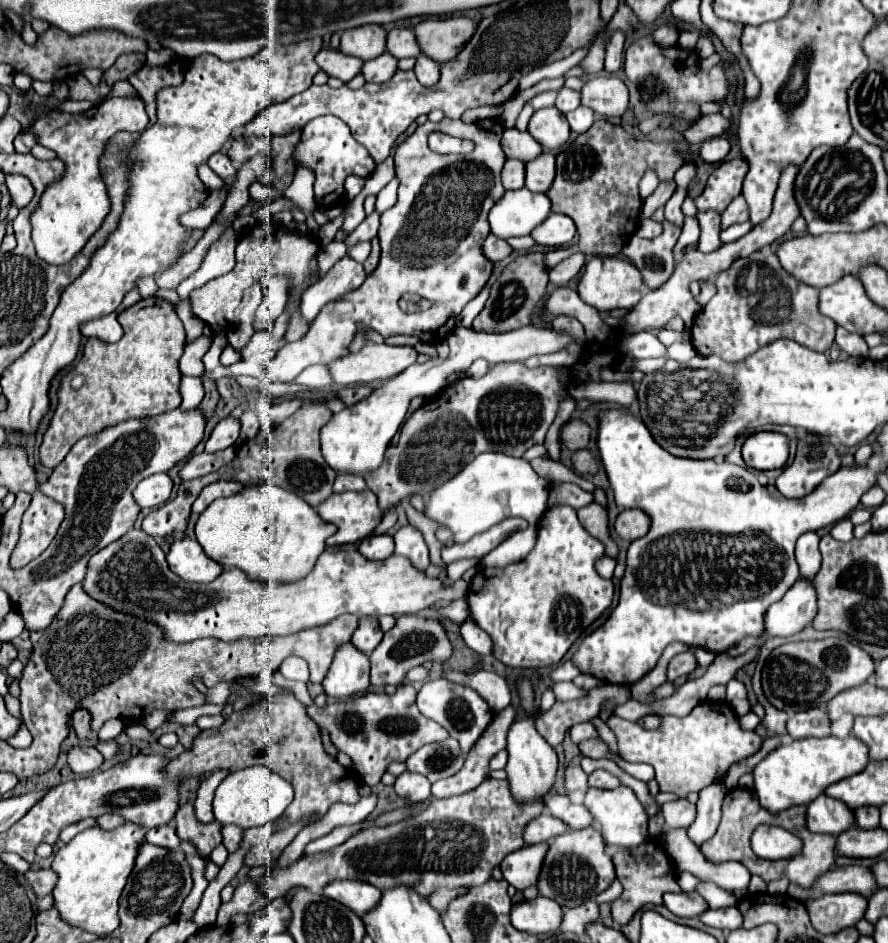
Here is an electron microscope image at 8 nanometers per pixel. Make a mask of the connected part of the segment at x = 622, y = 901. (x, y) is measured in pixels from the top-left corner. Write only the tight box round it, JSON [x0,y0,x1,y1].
[612,839,680,925]

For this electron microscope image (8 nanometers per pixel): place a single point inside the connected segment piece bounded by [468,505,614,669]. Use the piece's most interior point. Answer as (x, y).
(533, 610)

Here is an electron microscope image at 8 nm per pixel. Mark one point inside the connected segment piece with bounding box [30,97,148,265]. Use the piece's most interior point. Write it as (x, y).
(71, 211)

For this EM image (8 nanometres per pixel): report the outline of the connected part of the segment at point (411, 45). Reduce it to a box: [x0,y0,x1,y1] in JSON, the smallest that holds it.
[386,27,420,59]

